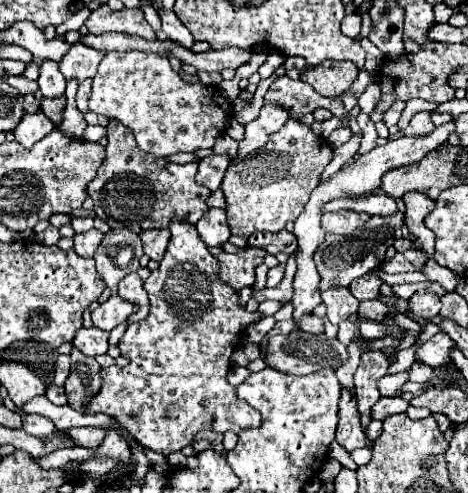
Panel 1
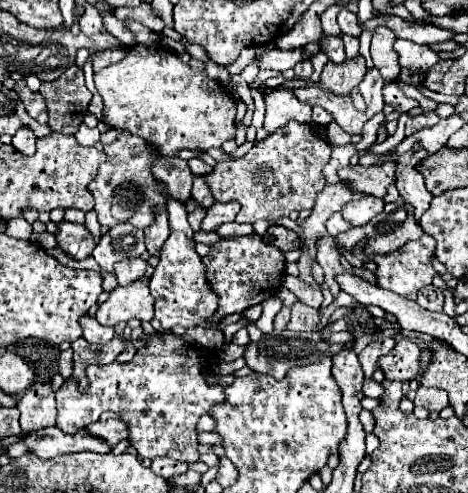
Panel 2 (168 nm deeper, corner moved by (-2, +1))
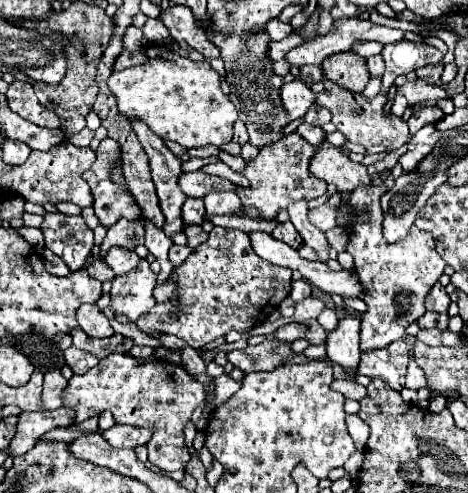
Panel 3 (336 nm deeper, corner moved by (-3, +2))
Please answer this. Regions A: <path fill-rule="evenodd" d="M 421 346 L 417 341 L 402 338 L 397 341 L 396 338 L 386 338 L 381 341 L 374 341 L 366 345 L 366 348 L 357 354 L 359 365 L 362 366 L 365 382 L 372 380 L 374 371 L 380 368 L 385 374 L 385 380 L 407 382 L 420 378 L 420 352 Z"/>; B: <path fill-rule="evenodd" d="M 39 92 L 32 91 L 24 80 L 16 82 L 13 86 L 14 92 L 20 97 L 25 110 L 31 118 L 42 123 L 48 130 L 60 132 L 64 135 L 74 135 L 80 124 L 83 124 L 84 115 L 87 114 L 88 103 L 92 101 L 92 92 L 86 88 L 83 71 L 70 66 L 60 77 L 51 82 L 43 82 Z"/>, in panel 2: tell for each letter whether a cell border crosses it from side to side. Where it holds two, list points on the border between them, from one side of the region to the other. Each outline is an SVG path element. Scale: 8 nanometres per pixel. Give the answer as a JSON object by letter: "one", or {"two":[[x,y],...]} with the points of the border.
{"A":{"two":[[396,340],[391,350],[377,363],[379,367]]},"B":{"two":[[39,91],[46,104],[48,118],[46,125]]}}

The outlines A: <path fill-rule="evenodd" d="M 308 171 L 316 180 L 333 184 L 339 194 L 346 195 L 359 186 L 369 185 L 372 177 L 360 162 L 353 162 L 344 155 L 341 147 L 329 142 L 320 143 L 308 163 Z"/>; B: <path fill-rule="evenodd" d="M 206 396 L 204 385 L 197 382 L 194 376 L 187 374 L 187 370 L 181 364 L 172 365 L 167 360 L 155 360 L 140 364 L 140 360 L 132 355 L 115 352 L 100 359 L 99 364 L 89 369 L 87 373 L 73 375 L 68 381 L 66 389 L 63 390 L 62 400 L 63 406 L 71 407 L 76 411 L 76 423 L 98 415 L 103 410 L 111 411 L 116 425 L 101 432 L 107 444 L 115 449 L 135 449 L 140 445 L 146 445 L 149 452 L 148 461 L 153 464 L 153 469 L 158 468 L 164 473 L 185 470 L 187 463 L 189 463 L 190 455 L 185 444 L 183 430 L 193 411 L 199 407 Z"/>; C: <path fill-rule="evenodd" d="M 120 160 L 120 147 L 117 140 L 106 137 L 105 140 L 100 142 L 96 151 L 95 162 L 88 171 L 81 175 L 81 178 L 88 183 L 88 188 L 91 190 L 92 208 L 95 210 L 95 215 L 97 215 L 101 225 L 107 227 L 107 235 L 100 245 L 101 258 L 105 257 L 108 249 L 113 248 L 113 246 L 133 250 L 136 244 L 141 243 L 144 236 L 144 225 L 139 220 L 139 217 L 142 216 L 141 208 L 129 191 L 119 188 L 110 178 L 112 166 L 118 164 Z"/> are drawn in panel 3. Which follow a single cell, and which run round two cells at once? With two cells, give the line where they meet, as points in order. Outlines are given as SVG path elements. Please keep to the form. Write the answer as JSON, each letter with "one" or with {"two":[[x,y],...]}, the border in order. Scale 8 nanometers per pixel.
{"A":"one","B":{"two":[[116,424],[146,427],[152,433],[146,442],[146,446]]},"C":{"two":[[138,220],[119,219],[107,228]]}}

